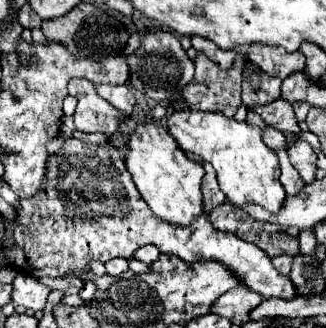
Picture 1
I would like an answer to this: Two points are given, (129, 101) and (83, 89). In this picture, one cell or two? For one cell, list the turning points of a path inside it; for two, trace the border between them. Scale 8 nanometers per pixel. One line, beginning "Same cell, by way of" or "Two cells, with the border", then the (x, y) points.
Two cells, with the border (96, 85), (97, 94), (107, 100), (109, 104), (124, 112), (127, 118)

